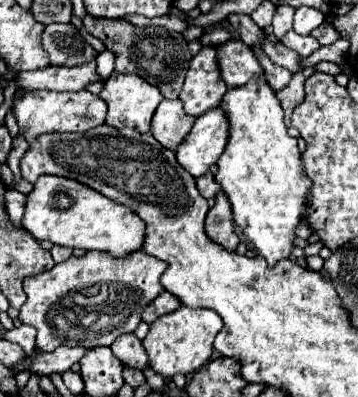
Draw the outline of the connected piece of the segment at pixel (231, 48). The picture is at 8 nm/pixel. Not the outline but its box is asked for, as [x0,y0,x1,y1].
[217,40,263,88]

